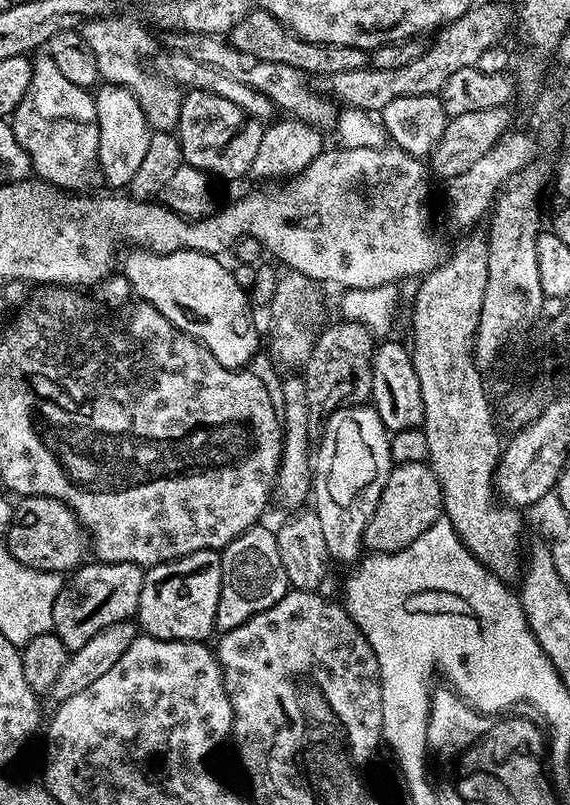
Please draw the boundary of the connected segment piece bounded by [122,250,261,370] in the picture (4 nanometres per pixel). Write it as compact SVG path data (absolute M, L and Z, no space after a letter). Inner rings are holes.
M143 250L129 251L129 256L122 260L122 275L128 280L129 289L136 292L145 304L153 304L164 317L178 330L193 336L222 362L222 366L233 370L244 370L252 363L258 353L260 340L256 337L256 324L252 321L253 305L250 303L249 293L232 277L232 272L214 256L204 252L171 252L170 254L156 255L154 252Z

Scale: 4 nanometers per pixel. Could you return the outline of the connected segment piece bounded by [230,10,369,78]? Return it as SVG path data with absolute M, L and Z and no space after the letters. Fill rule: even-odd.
M263 10L249 12L245 20L232 28L230 39L242 54L262 58L262 62L282 62L282 66L294 66L294 70L302 70L309 77L327 78L342 74L342 70L358 70L369 63L369 53L365 49L303 40L301 36L295 36L285 24L278 22L278 18Z

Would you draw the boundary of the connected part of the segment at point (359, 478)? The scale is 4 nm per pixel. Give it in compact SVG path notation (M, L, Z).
M356 402L330 413L323 421L324 433L320 436L320 449L314 452L314 510L322 522L322 534L326 534L326 550L333 561L352 566L361 559L364 530L370 518L376 512L382 490L388 481L388 473L392 471L392 455L390 454L390 433L384 427L382 418L376 409L364 402Z

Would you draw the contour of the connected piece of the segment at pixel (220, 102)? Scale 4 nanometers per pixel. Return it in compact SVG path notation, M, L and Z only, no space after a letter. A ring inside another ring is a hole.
M204 89L185 91L180 102L178 125L183 163L205 169L213 177L221 176L224 180L236 180L240 175L245 175L248 164L254 158L254 150L258 150L258 142L262 142L265 125L260 122L249 123L246 148L228 148L235 142L236 135L243 130L244 123L246 117L243 110L234 102L230 102L230 98L222 98Z

